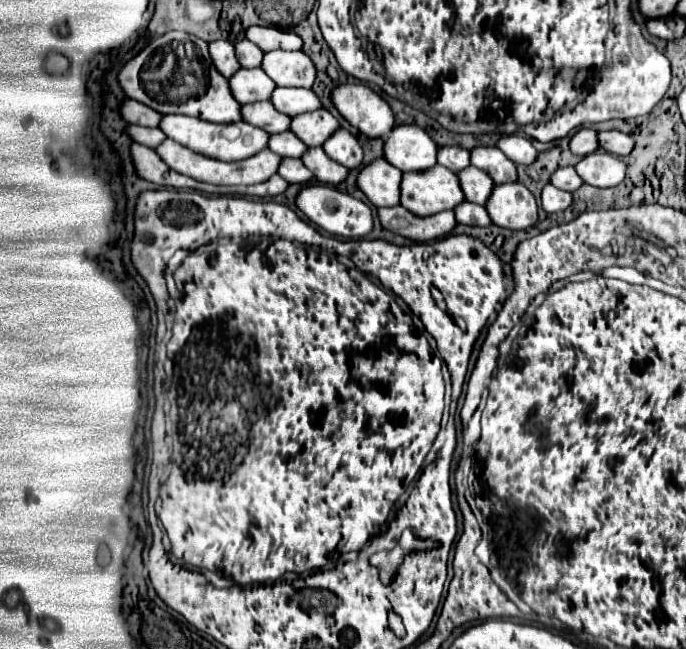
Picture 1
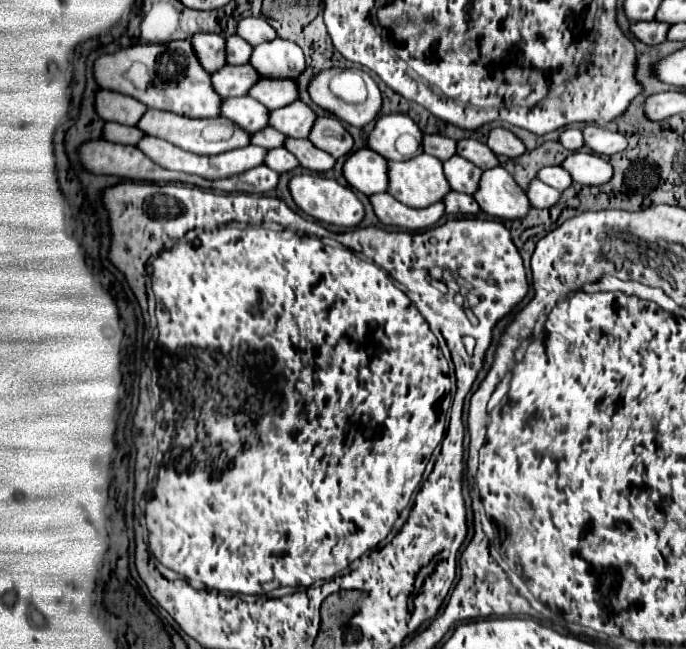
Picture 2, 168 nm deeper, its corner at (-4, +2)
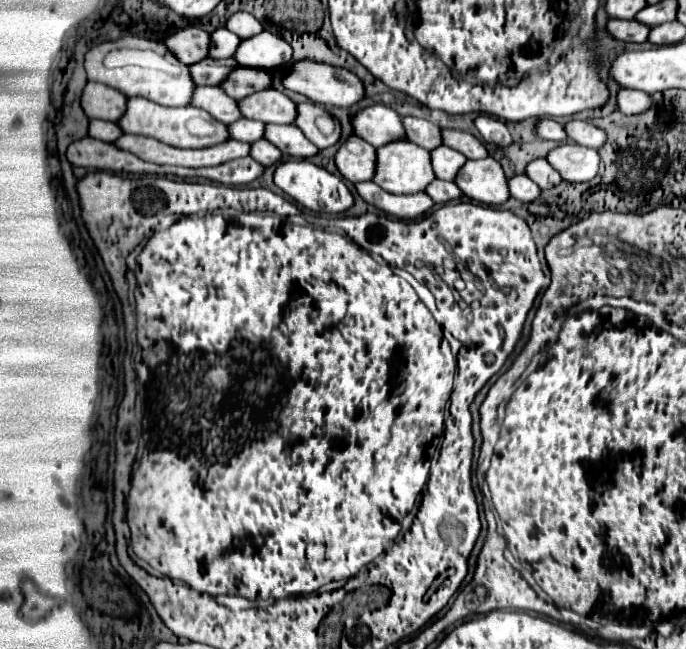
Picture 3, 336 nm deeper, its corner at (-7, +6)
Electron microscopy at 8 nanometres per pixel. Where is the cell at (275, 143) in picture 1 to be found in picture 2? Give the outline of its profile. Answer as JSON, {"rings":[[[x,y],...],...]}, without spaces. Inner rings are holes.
{"rings":[[[269,127],[269,129],[263,129],[261,133],[253,135],[253,145],[261,145],[265,149],[275,149],[275,147],[283,147],[285,139],[287,137],[283,133],[277,133],[277,129]]]}

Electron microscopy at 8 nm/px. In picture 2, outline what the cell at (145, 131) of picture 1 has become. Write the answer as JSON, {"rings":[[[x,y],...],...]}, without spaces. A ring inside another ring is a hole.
{"rings":[[[105,123],[103,137],[107,141],[115,141],[115,143],[137,145],[145,137],[145,133],[139,127],[129,127],[129,125],[121,125],[121,123]]]}

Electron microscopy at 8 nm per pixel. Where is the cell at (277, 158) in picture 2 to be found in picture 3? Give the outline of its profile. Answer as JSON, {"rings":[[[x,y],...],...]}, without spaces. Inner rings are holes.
{"rings":[[[260,139],[260,141],[254,141],[252,145],[250,145],[250,157],[252,159],[256,159],[260,165],[272,165],[272,163],[276,163],[278,159],[280,159],[280,149],[276,149],[276,145],[272,145],[270,141],[266,141],[266,139]]]}

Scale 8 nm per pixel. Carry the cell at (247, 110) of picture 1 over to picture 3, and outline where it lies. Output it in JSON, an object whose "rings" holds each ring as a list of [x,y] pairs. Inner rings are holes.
{"rings":[[[196,87],[194,93],[192,93],[192,103],[190,105],[198,107],[198,109],[204,109],[216,121],[226,123],[226,125],[240,119],[240,111],[236,109],[236,99],[222,93],[220,87],[212,87],[212,89]]]}

